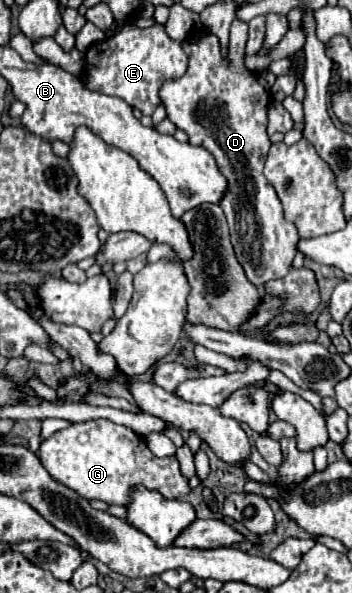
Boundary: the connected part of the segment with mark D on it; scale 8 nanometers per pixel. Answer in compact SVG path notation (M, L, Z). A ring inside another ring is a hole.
M237 19L231 25L229 61L221 57L219 39L213 33L203 31L183 41L183 49L189 55L189 69L179 81L163 83L161 101L167 109L167 117L189 135L189 143L201 145L215 155L229 183L227 197L223 197L219 205L229 223L231 243L247 279L263 287L263 283L287 275L297 253L299 233L295 225L283 217L281 201L273 185L263 177L263 163L271 147L267 135L267 105L271 93L267 93L257 83L257 77L243 67L245 43L247 23Z

